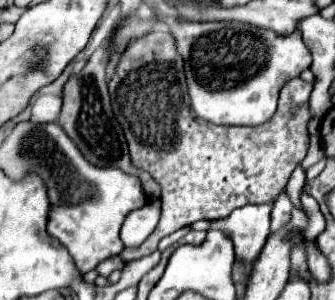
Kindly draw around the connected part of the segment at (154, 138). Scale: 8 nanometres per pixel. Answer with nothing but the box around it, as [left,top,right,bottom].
[109,30,313,262]

